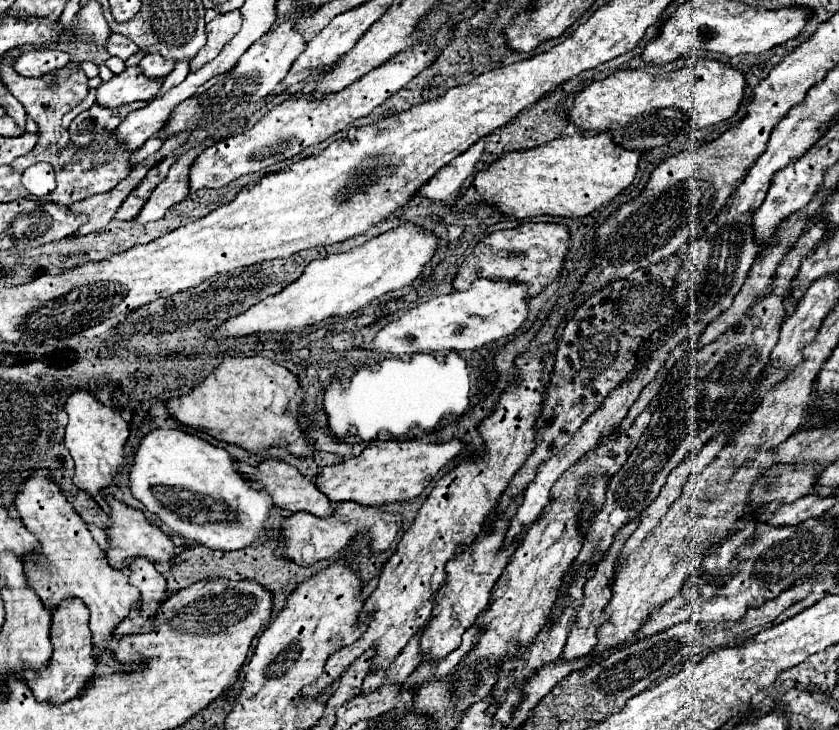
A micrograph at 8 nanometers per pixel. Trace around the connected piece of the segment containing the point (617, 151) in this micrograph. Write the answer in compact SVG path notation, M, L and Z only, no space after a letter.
M610 130L560 136L542 146L498 158L484 172L474 176L474 182L456 208L462 210L466 204L486 200L498 206L500 212L518 220L542 214L566 218L588 216L632 184L638 162L640 152L618 146Z

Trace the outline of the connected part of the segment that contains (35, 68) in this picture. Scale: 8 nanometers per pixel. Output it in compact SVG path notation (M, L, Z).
M26 50L20 54L20 58L14 62L14 68L18 74L28 76L28 78L38 78L54 68L60 68L62 64L70 62L70 54L62 50Z

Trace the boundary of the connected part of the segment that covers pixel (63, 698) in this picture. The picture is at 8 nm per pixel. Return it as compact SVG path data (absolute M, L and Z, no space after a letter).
M64 600L58 608L58 612L52 614L52 630L50 630L54 654L50 658L50 664L46 672L42 674L26 674L26 684L30 686L32 694L38 702L50 702L50 704L62 704L78 696L88 682L92 680L98 662L92 658L92 638L88 628L88 608L82 604L82 600Z

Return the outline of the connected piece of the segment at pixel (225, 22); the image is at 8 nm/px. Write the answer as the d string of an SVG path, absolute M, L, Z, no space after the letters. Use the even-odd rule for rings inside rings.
M238 10L220 14L210 24L206 24L206 38L208 38L208 42L198 52L198 56L190 60L190 68L198 70L206 62L214 60L222 52L222 48L234 38L234 34L240 30L240 24L242 24L242 16L240 16Z

